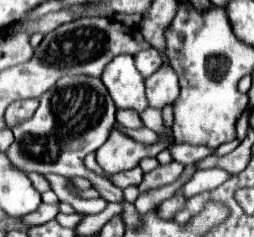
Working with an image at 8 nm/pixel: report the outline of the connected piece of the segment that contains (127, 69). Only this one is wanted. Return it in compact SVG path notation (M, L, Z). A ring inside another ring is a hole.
M128 54L116 56L102 72L100 80L108 88L118 108L132 108L142 112L148 108L144 94L144 78L134 66L134 58Z

